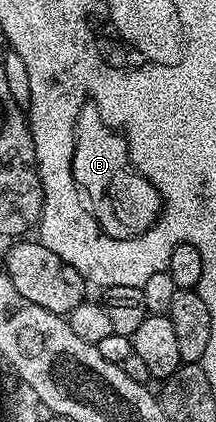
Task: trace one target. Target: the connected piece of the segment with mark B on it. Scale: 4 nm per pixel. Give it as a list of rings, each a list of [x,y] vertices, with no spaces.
[[[88,108],[82,113],[81,140],[76,147],[77,175],[81,178],[77,188],[87,198],[87,204],[101,230],[120,241],[143,235],[162,215],[162,198],[135,164],[134,158],[130,157],[129,144],[124,136],[110,125],[101,125],[97,112]]]

